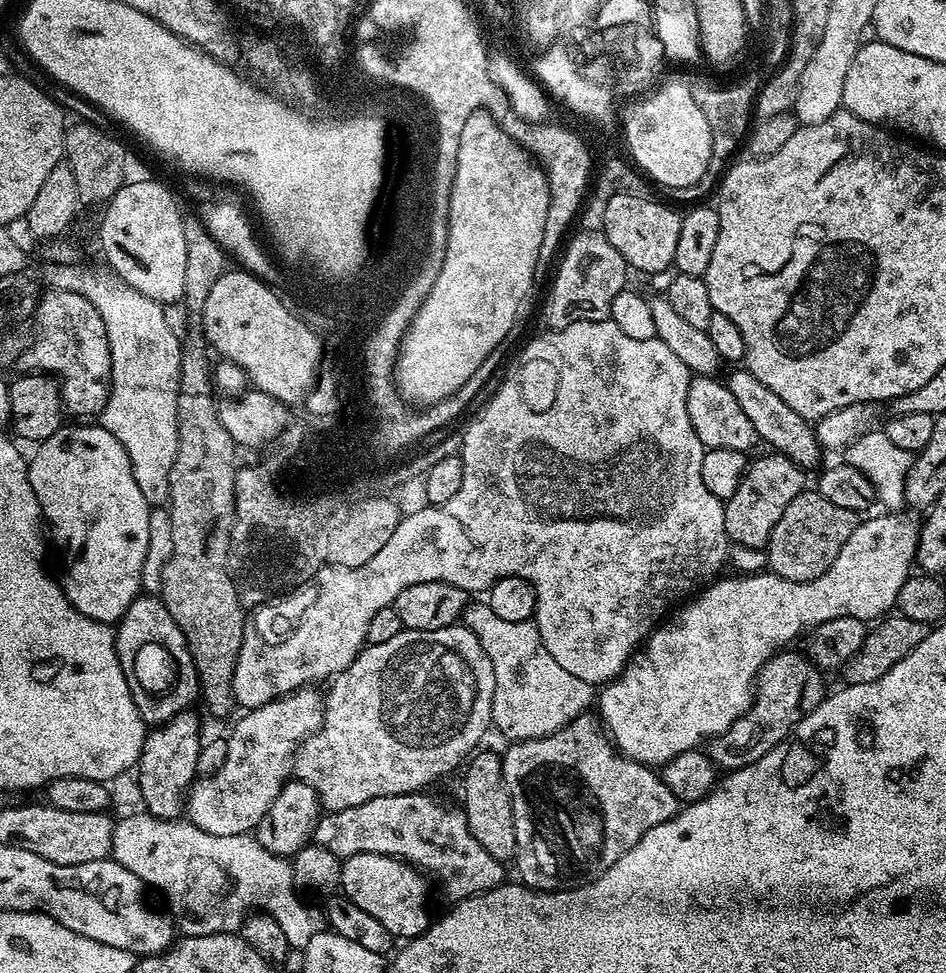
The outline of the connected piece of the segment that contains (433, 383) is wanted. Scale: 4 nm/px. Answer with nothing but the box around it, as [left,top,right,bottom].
[394,111,549,406]

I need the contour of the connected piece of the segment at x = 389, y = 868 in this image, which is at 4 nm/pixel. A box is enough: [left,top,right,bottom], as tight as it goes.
[339,852,430,938]

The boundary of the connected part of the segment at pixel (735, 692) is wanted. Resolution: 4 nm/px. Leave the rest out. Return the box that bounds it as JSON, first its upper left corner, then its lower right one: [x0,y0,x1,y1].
[598,514,920,766]

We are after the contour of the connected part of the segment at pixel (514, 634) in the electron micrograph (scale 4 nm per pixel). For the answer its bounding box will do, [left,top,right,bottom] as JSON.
[462,602,594,741]

